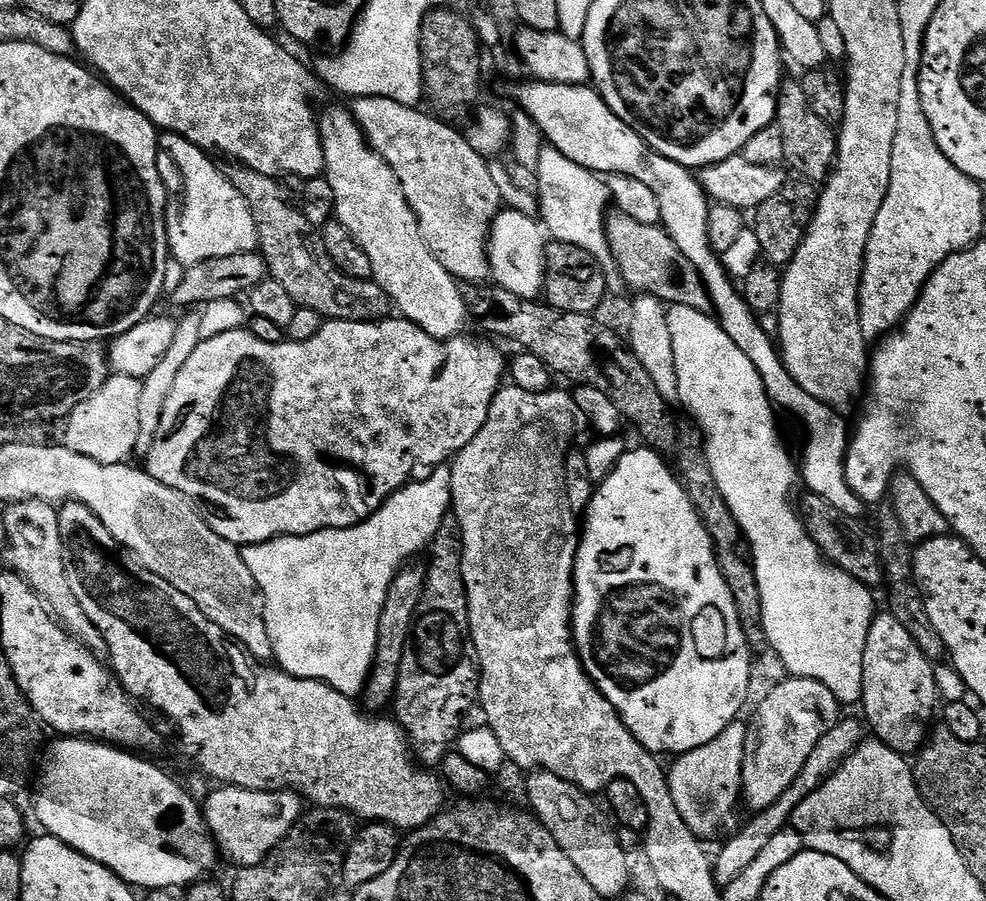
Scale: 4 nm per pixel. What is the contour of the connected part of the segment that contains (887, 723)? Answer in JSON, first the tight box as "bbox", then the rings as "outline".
{"bbox":[862,614,936,754],"outline":[[[880,614],[870,626],[870,634],[866,638],[866,650],[862,658],[862,678],[864,679],[863,719],[867,727],[874,731],[875,739],[881,740],[887,748],[893,748],[901,754],[919,753],[924,747],[932,724],[932,711],[936,708],[936,672],[933,661],[927,660],[914,638],[910,638],[910,630],[898,622],[891,614]]]}

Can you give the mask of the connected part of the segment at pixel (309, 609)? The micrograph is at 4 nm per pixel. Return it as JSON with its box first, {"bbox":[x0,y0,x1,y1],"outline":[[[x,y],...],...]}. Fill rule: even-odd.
{"bbox":[240,466,452,698],"outline":[[[437,466],[427,473],[428,480],[421,484],[409,482],[388,497],[380,509],[368,517],[361,520],[352,528],[324,528],[320,532],[315,532],[309,536],[277,536],[275,540],[267,540],[265,544],[245,544],[240,548],[242,558],[254,574],[254,582],[260,587],[261,594],[264,595],[264,617],[266,618],[266,630],[270,630],[270,642],[272,643],[272,654],[275,663],[292,676],[297,676],[303,680],[320,680],[326,686],[338,690],[342,694],[356,698],[364,691],[364,684],[368,681],[368,675],[372,672],[372,663],[376,657],[376,647],[378,646],[378,622],[382,618],[382,606],[386,602],[386,594],[390,590],[390,582],[399,574],[406,562],[411,561],[420,551],[431,545],[433,536],[438,534],[445,516],[449,515],[452,507],[452,469],[448,466]]]}

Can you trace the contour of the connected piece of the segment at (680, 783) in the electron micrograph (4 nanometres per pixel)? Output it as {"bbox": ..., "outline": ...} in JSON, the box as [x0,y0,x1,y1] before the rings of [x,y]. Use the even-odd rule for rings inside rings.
{"bbox":[668,722,748,838],"outline":[[[737,722],[726,726],[714,742],[706,742],[706,746],[698,746],[694,750],[683,753],[680,760],[668,772],[668,785],[674,794],[674,806],[678,806],[678,814],[690,826],[690,830],[701,838],[712,836],[728,820],[728,815],[742,800],[744,775],[744,747],[748,737],[748,724]]]}

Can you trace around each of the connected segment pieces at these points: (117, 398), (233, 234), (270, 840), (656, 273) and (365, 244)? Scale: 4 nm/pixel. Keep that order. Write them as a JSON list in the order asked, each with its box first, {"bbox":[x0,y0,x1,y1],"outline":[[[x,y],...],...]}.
[{"bbox":[63,375,142,464],"outline":[[[109,375],[108,381],[86,402],[82,402],[66,418],[64,428],[63,447],[74,450],[86,458],[94,458],[94,462],[103,464],[123,464],[129,459],[128,455],[136,452],[136,443],[140,437],[140,415],[138,414],[138,402],[142,398],[140,389],[141,381],[129,376]]]},{"bbox":[158,132,260,268],"outline":[[[164,132],[158,140],[159,147],[172,159],[180,171],[180,185],[171,197],[171,219],[168,220],[168,247],[173,261],[184,268],[210,258],[226,258],[226,254],[257,251],[260,239],[256,233],[254,214],[246,198],[229,182],[223,167],[211,160],[205,149],[191,144],[173,132]]]},{"bbox":[202,786,302,868],"outline":[[[220,786],[208,796],[208,801],[203,801],[202,811],[204,820],[208,823],[208,830],[216,841],[216,847],[228,860],[233,860],[240,868],[249,868],[260,864],[268,857],[288,832],[296,825],[296,821],[302,815],[302,800],[297,793],[291,790],[282,792],[255,792],[245,788],[233,788],[231,786]]]},{"bbox":[605,211,712,315],"outline":[[[618,211],[609,213],[605,219],[608,245],[616,260],[617,271],[623,274],[625,285],[634,292],[657,297],[665,305],[690,306],[699,313],[711,315],[712,303],[709,292],[690,260],[678,249],[674,240],[663,227],[643,226]]]},{"bbox":[320,108,470,340],"outline":[[[332,108],[328,113],[323,113],[320,124],[320,141],[324,147],[324,170],[323,175],[330,182],[330,187],[334,189],[334,202],[336,203],[335,219],[339,220],[346,230],[366,250],[366,258],[370,258],[372,267],[372,279],[375,280],[379,288],[385,292],[389,301],[394,305],[401,317],[410,322],[414,322],[426,334],[430,334],[439,340],[451,340],[459,337],[464,328],[464,323],[470,320],[468,305],[464,303],[464,294],[461,285],[456,277],[451,276],[430,254],[422,234],[418,230],[418,222],[414,210],[406,202],[406,194],[402,194],[402,186],[377,152],[373,152],[364,137],[364,131],[360,128],[360,123],[351,111],[340,108]]]}]

